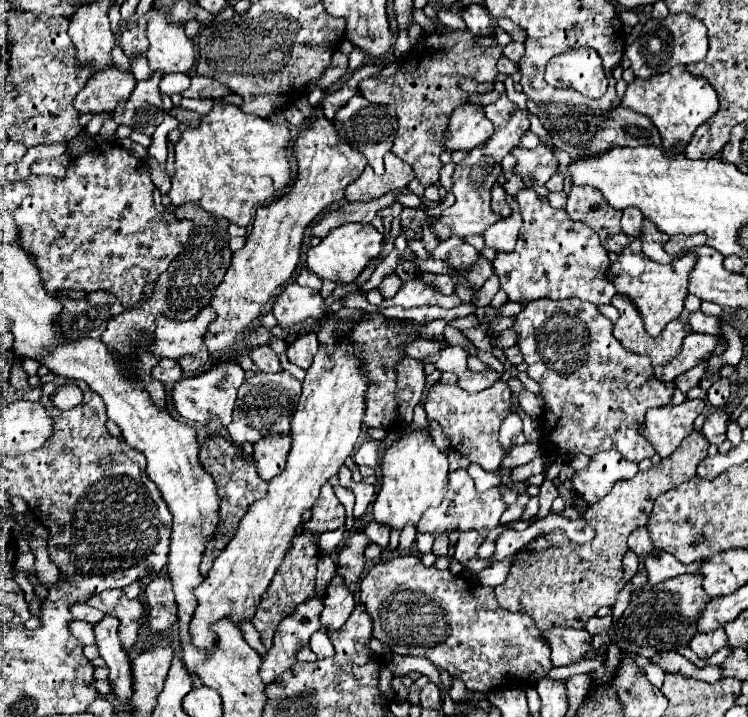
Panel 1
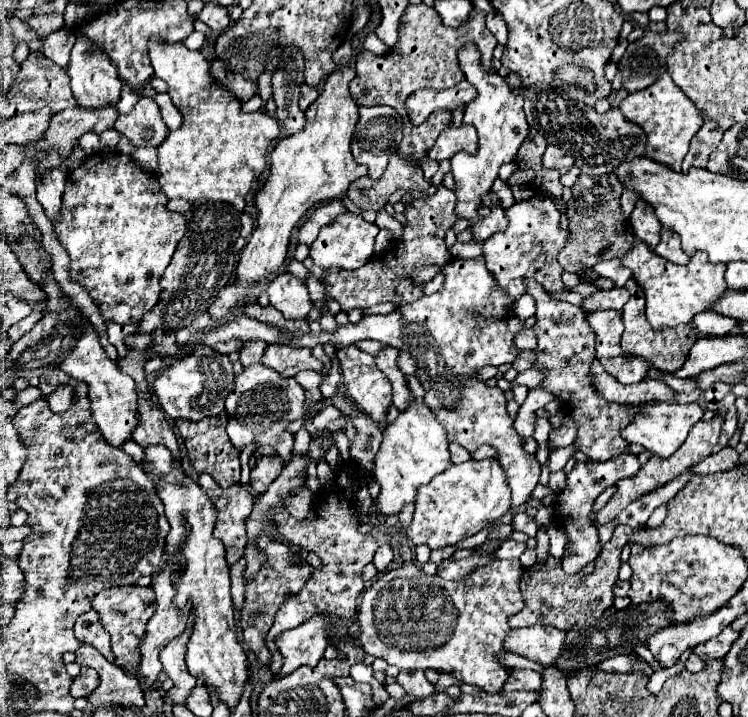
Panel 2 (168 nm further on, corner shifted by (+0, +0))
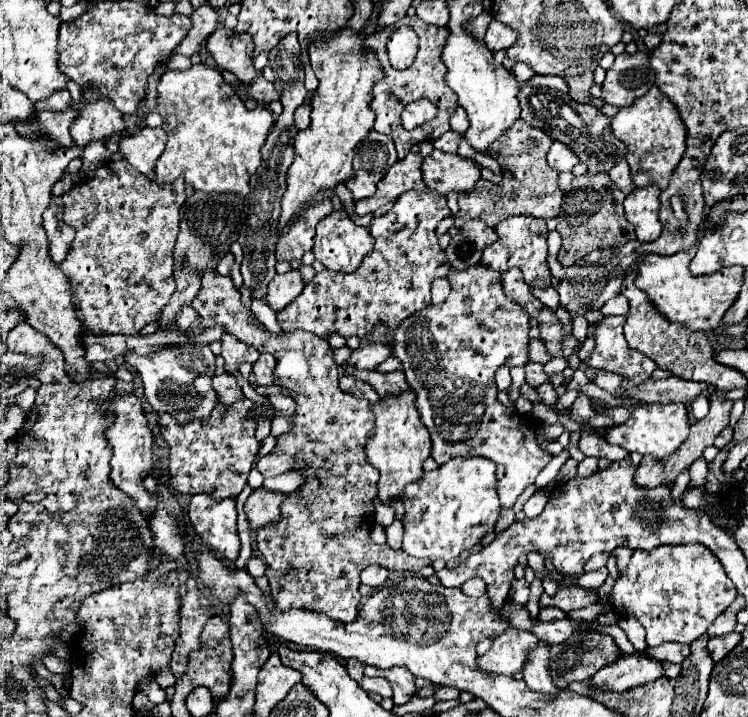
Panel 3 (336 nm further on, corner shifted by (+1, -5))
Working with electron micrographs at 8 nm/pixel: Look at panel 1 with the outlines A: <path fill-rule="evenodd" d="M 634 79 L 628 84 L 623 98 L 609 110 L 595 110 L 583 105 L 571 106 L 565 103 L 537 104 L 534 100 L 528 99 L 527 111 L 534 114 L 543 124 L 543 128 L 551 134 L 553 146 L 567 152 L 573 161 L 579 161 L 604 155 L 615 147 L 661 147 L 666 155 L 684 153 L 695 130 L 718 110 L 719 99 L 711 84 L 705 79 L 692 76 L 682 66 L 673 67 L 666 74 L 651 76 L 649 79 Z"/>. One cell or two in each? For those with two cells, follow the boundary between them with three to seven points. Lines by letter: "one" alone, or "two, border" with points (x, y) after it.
A: two, border (618, 102), (620, 105), (644, 114), (650, 119), (660, 136), (660, 146)

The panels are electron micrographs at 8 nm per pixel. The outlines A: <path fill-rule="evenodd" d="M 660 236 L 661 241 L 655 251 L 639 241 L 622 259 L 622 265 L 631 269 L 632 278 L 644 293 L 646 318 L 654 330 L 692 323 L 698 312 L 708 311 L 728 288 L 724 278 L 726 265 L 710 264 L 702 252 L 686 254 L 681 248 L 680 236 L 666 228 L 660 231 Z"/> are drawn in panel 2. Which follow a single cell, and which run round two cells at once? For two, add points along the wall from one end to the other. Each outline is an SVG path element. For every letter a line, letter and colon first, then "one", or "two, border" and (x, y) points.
A: two, border (654, 251), (677, 264), (686, 263), (692, 255)

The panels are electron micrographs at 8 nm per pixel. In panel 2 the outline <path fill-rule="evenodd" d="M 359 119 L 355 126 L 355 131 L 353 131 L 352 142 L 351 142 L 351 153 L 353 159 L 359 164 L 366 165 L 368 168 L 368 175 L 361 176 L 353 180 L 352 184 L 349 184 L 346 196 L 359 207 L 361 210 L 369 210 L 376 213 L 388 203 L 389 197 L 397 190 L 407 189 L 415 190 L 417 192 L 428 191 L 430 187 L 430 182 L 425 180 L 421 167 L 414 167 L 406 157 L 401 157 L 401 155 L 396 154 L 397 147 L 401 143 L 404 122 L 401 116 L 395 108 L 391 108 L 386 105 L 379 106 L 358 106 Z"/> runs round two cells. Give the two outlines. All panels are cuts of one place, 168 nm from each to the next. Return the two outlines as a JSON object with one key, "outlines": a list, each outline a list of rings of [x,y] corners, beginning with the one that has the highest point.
{"outlines":[[[[386,105],[358,106],[359,119],[353,131],[351,153],[353,159],[368,168],[368,178],[377,180],[386,170],[389,158],[396,154],[401,143],[404,122],[395,108]]],[[[392,154],[389,158],[389,163],[386,170],[383,171],[383,175],[377,180],[368,178],[368,175],[361,176],[353,180],[352,184],[349,184],[346,196],[359,207],[361,210],[369,210],[376,213],[388,203],[389,197],[397,190],[407,189],[415,190],[417,192],[428,191],[430,182],[425,180],[421,167],[414,167],[406,157],[401,157],[398,154]]]]}

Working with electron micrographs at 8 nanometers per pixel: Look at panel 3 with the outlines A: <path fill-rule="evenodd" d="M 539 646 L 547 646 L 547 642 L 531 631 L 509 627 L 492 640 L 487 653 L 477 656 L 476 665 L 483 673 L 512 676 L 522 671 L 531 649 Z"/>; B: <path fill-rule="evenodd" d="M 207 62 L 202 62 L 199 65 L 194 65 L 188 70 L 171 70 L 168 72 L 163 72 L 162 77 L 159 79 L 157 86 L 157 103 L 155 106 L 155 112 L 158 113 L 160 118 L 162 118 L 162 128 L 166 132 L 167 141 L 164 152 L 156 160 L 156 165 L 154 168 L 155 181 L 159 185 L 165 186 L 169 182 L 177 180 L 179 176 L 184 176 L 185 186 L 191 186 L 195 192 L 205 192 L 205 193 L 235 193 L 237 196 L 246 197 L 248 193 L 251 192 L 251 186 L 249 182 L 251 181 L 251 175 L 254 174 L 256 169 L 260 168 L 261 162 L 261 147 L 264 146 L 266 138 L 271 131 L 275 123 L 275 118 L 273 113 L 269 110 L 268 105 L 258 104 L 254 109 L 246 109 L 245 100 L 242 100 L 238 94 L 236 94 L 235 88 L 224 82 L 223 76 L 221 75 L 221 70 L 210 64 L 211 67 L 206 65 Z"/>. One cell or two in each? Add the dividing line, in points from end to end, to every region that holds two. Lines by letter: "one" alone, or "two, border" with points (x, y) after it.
A: one
B: one

